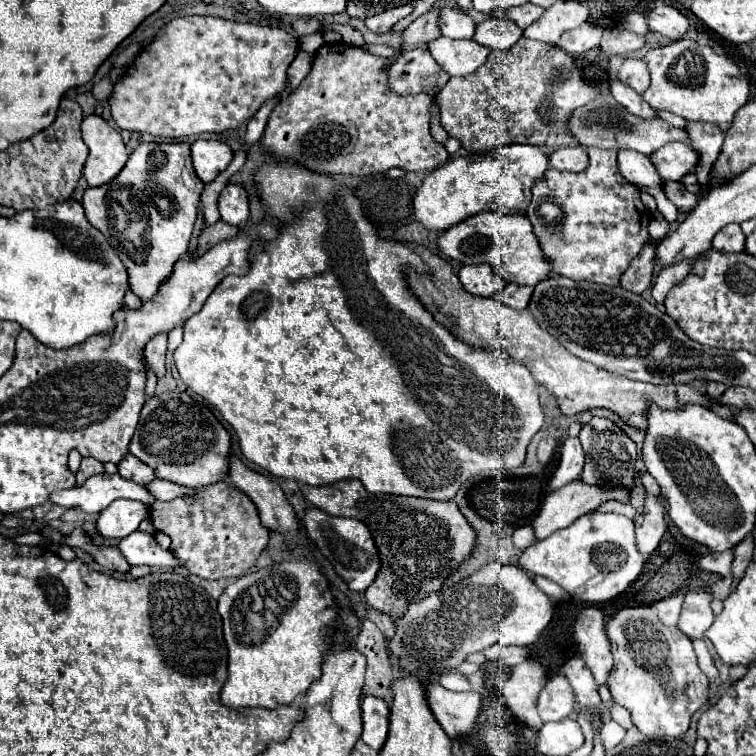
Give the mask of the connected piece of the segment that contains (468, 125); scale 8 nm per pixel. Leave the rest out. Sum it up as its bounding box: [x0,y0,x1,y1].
[436,38,598,152]

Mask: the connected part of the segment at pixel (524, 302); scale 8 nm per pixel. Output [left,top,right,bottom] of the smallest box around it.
[494,284,534,310]

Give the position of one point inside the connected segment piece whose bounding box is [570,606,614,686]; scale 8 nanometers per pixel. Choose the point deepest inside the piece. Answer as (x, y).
(588, 634)

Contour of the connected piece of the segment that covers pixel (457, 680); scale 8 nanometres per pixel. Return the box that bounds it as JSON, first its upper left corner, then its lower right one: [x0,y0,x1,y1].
[440,672,470,692]

